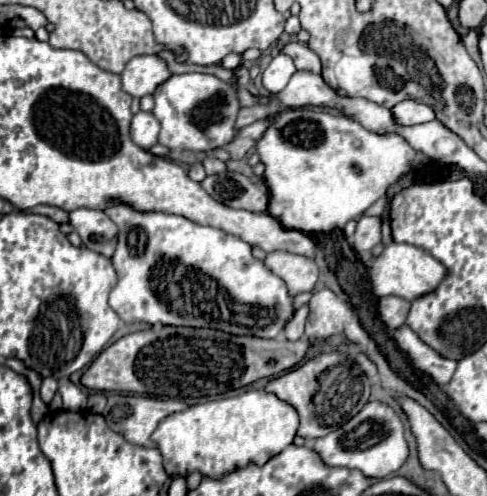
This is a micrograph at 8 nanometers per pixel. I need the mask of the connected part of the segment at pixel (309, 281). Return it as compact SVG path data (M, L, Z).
M274 251L266 255L264 265L286 283L286 289L292 297L298 293L314 291L314 285L318 281L318 267L312 259L306 259L302 255L290 255L286 251Z

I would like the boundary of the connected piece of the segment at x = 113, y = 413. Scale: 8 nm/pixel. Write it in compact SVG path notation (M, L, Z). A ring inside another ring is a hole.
M110 395L108 403L102 411L106 423L110 429L118 431L126 441L140 445L140 447L154 447L154 441L150 439L154 427L158 427L158 423L174 413L174 411L184 411L188 405L182 403L180 399L150 399L144 395Z

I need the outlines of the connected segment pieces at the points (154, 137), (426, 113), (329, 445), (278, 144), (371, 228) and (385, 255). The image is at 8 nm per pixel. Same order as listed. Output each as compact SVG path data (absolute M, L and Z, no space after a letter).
M140 111L140 113L136 113L136 115L132 117L130 137L132 137L132 141L134 141L138 147L142 147L142 149L146 149L146 151L148 151L150 147L154 147L154 145L158 143L158 131L160 131L158 119L154 119L152 113Z
M402 101L394 109L394 119L402 125L418 125L418 123L428 123L436 119L436 113L430 105L418 103L418 101Z
M378 401L366 403L366 407L338 431L316 439L312 443L312 449L320 455L324 465L358 469L370 479L382 479L392 475L404 465L408 457L408 445L404 439L404 427L400 417L394 413L392 407Z
M304 107L270 115L270 119L268 129L256 145L256 153L266 167L264 181L270 189L268 213L286 229L298 229L304 233L342 229L348 221L358 219L376 199L384 197L392 183L424 159L424 155L418 155L418 151L414 151L400 135L374 135L352 117L334 117Z
M360 217L354 233L356 251L372 251L380 243L380 217Z
M388 243L384 245L384 251L370 259L370 287L374 297L388 297L396 295L408 301L414 301L418 295L424 295L426 291L432 291L438 287L438 283L446 277L446 269L442 263L438 263L434 257L426 255L426 251L406 245L406 243Z

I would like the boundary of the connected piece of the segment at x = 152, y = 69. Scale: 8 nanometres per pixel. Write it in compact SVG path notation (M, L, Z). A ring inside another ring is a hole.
M140 55L126 63L120 73L122 89L132 97L152 95L158 83L164 83L170 77L170 71L162 59L156 55Z

